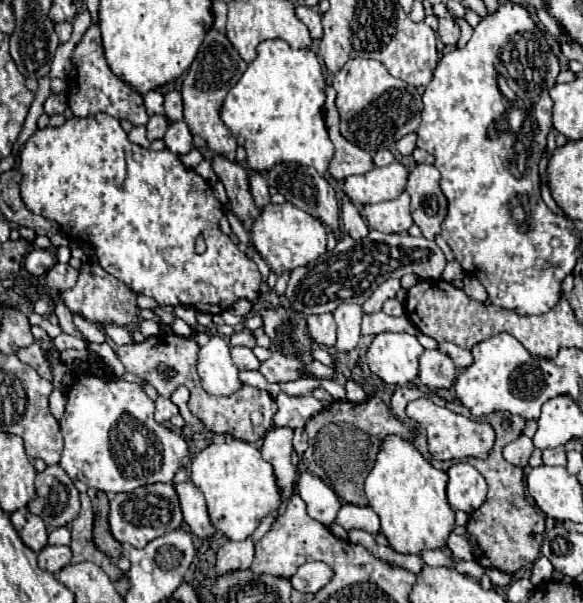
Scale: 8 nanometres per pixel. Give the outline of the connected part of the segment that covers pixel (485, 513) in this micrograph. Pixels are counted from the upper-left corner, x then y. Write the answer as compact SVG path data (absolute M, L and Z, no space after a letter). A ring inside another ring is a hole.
M494 411L490 415L480 417L482 421L490 423L496 431L496 441L494 449L488 453L486 459L476 459L476 457L466 457L464 461L476 467L482 477L488 483L488 497L486 501L470 515L466 529L468 529L468 539L474 547L474 559L486 567L486 569L500 569L508 573L510 577L518 575L526 567L530 567L538 557L540 557L540 545L544 537L544 517L536 513L534 505L526 501L526 489L524 489L524 469L516 467L512 463L506 463L502 457L502 449L506 443L518 439L522 435L522 429L526 425L526 419L520 415L508 415L512 421L512 431L506 431L500 427L504 413Z

